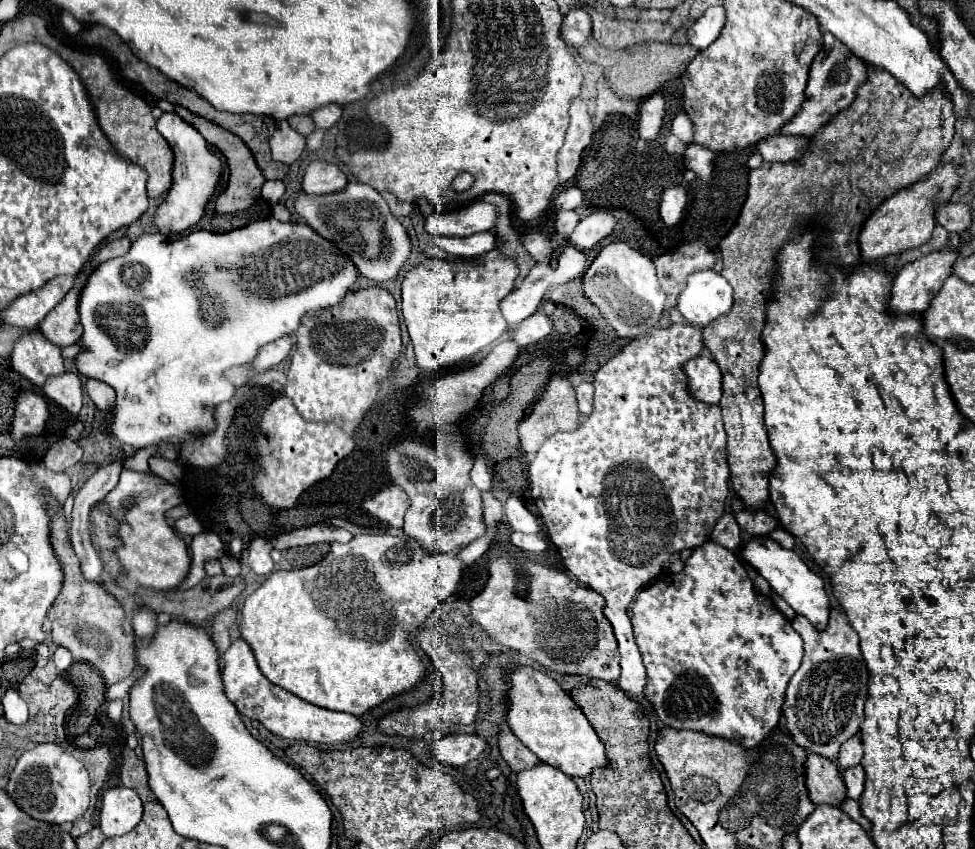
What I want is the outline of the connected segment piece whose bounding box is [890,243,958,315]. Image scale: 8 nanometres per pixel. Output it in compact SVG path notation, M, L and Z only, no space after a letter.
M946 243L946 245L940 247L938 251L932 251L932 253L916 259L916 261L904 265L904 267L898 271L896 279L894 279L892 299L890 299L890 311L908 315L908 313L918 313L918 311L928 309L932 297L942 289L944 281L952 275L952 267L954 267L956 259L958 259L958 249L956 249L956 247L952 249L952 245Z

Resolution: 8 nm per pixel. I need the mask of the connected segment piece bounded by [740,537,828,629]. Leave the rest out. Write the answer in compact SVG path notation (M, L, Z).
M752 537L752 539L748 539L748 541L742 543L740 561L746 563L746 565L750 565L752 569L756 569L756 573L762 575L762 577L770 583L770 589L772 589L776 595L780 595L798 615L804 615L816 629L826 629L826 625L828 625L828 595L826 595L826 591L824 591L824 581L822 581L822 577L818 577L816 573L812 573L812 571L806 567L806 563L804 563L794 551L780 547L780 545L778 545L774 539L770 539L770 537Z

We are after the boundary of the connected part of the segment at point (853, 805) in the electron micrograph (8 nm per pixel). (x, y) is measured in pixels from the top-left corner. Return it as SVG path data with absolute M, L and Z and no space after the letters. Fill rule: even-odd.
M852 799L844 800L839 806L845 813L847 813L854 821L862 825L864 829L869 832L871 830L871 823L863 817L860 811L860 804Z

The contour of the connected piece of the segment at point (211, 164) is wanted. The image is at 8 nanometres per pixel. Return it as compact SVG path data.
M164 113L158 119L158 131L168 141L174 153L172 187L154 213L154 227L162 235L178 235L192 229L204 215L208 201L216 191L216 183L222 175L222 161L208 149L206 139L176 113Z

